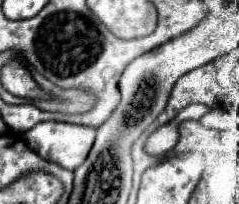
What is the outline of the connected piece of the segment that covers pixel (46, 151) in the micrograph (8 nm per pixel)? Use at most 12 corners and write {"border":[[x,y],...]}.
{"border":[[44,121],[24,133],[38,155],[66,169],[88,157],[94,127]]}

